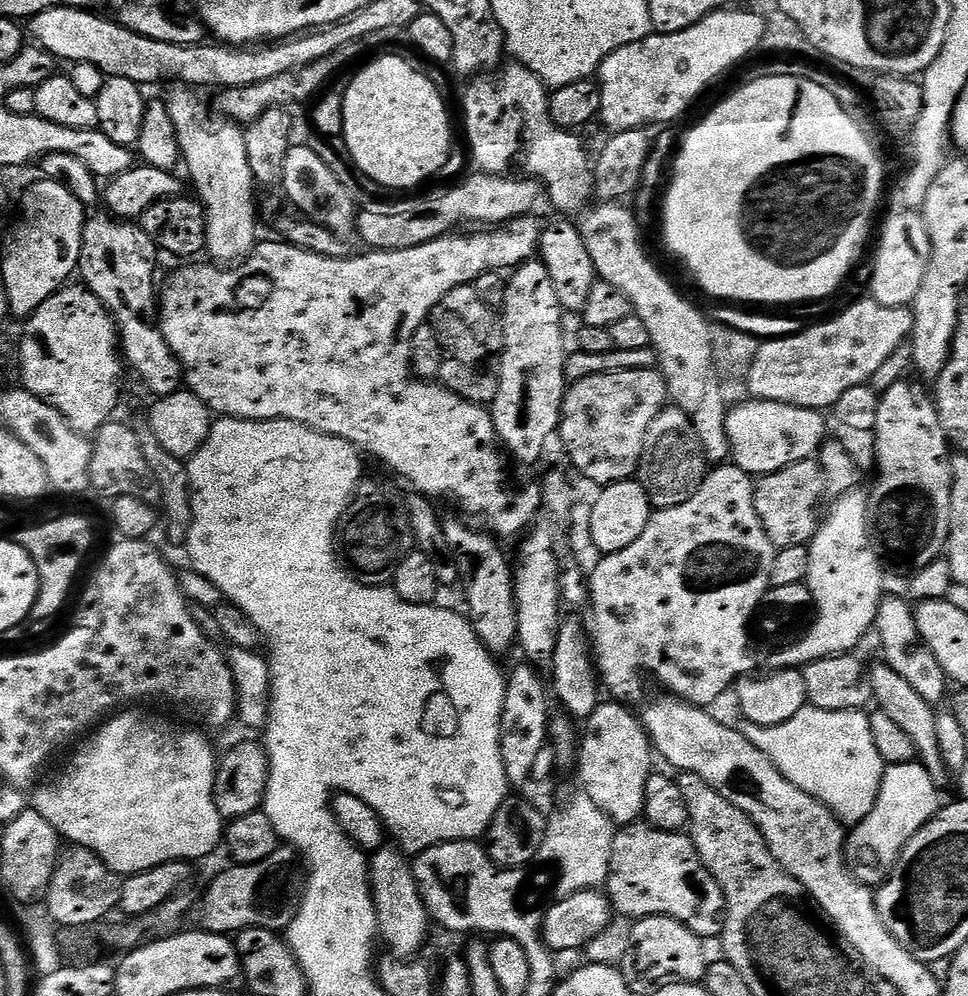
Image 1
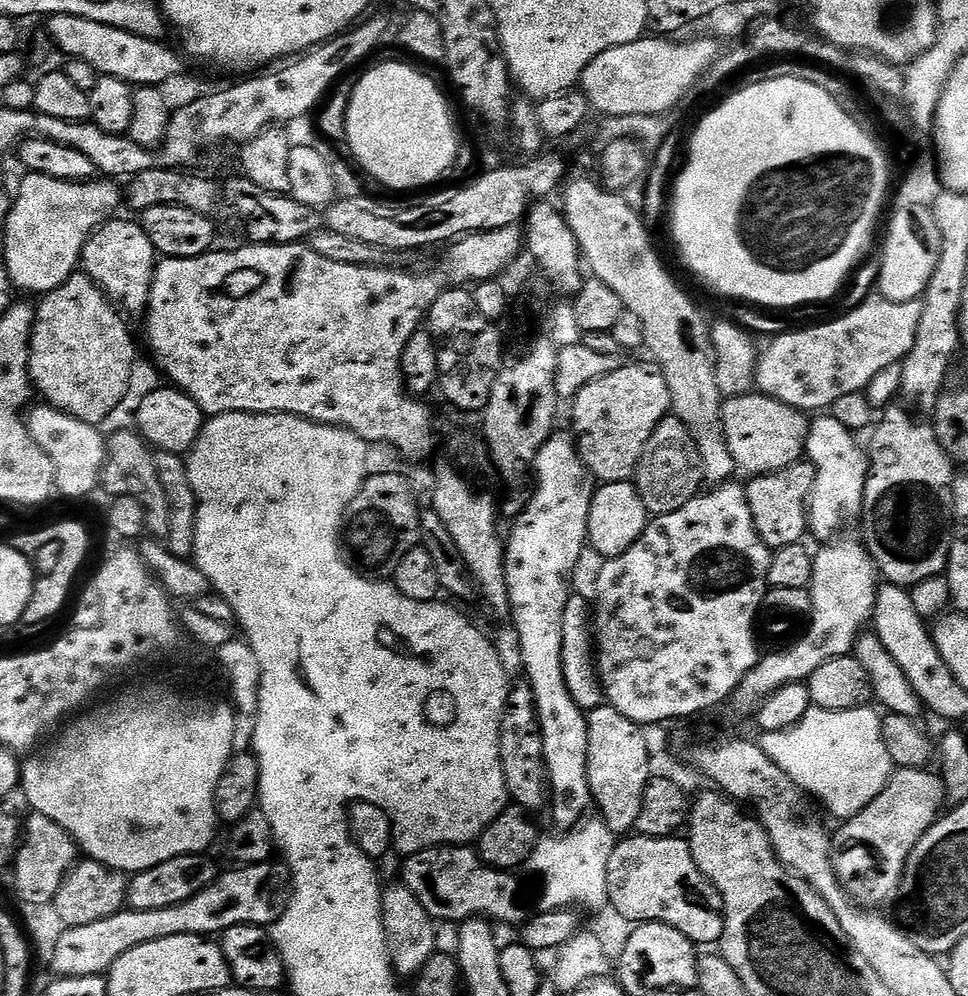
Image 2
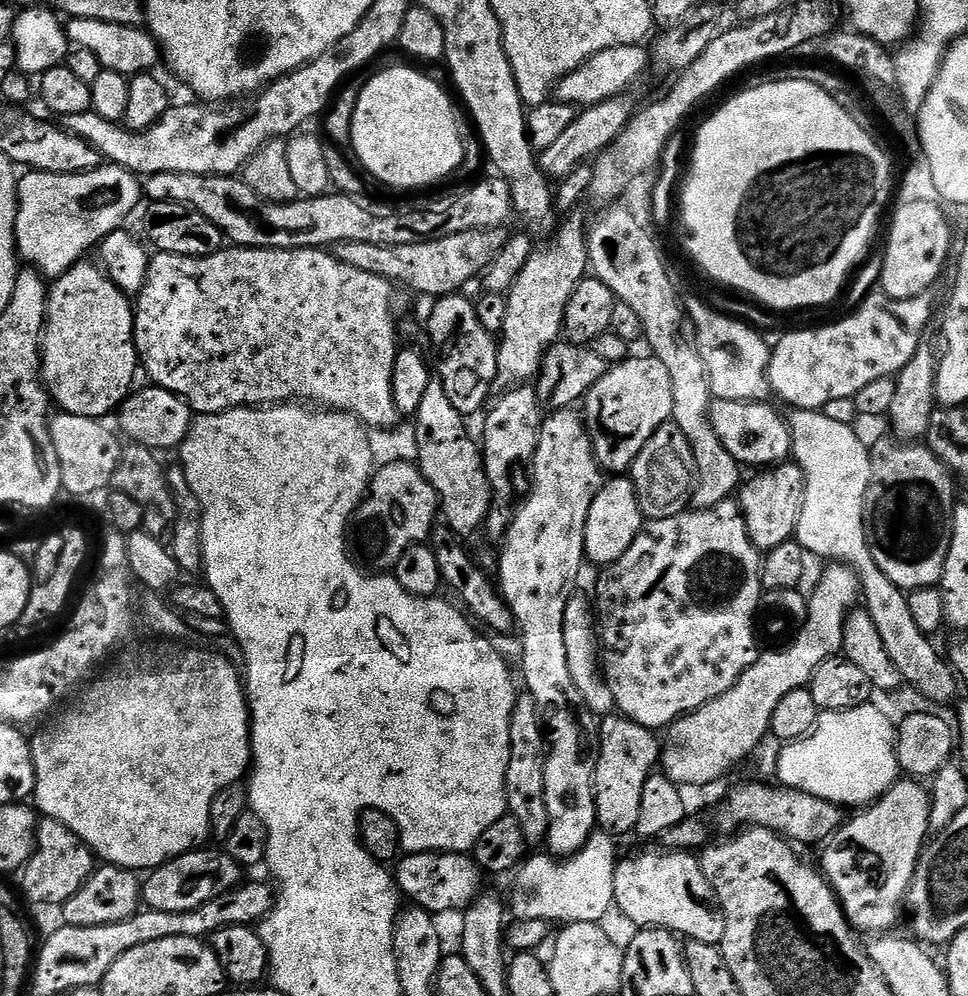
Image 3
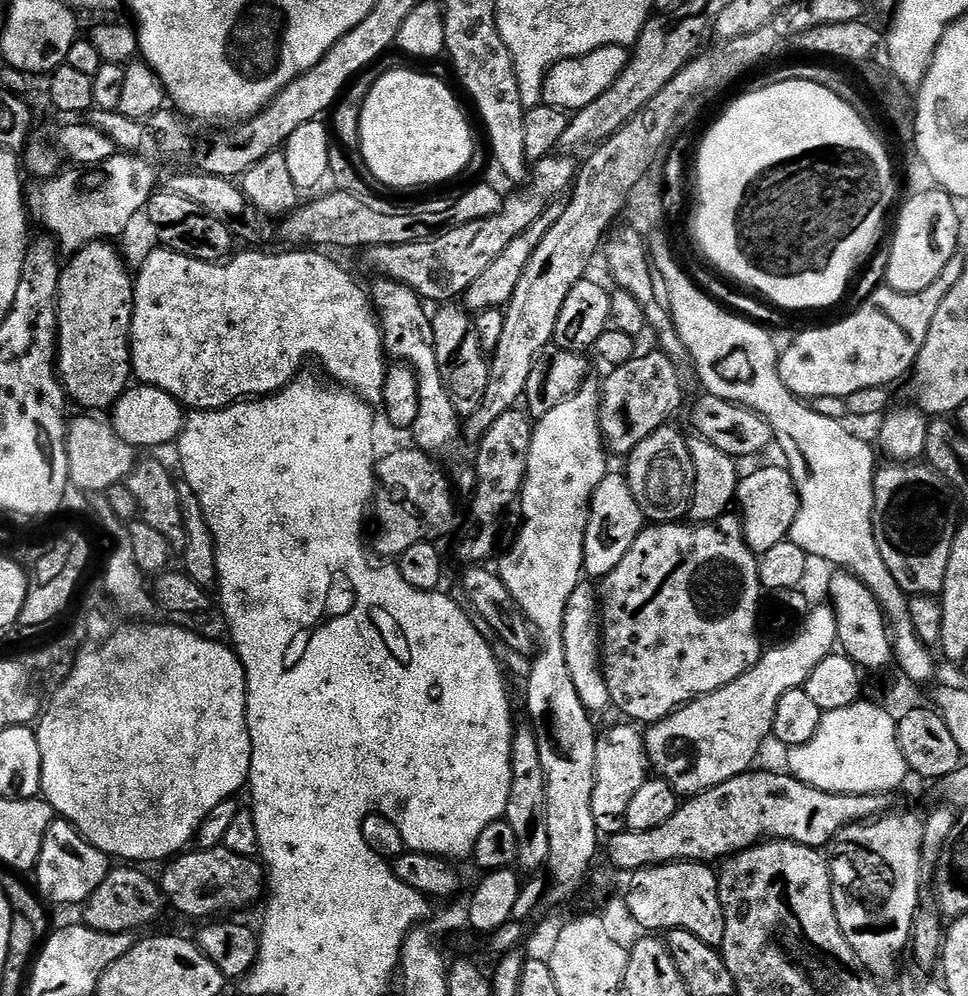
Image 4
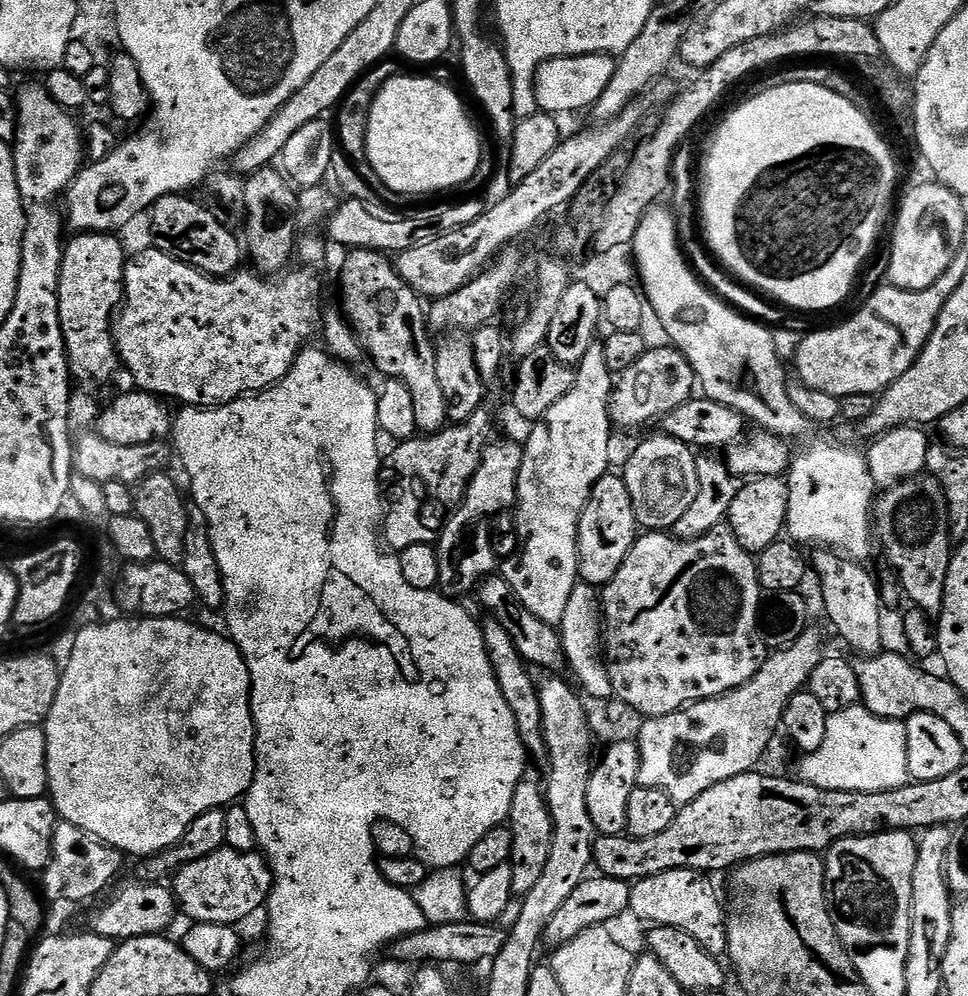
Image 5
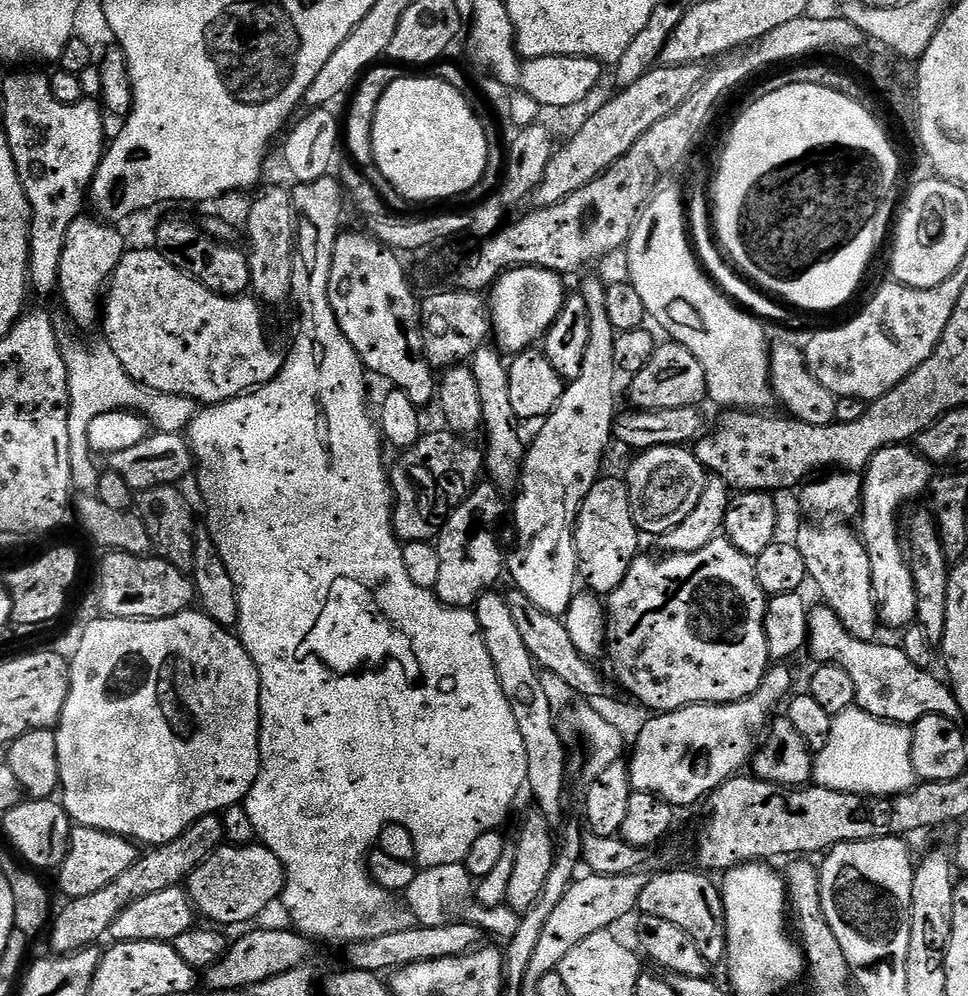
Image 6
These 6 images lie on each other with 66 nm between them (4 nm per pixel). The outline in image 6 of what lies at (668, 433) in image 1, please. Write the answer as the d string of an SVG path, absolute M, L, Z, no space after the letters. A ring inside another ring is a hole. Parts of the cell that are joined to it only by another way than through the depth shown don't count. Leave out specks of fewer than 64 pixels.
M684 446L651 448L639 453L635 459L636 461L628 468L628 476L626 475L632 517L641 533L649 532L652 538L659 538L666 530L674 530L674 526L678 526L678 522L683 522L690 514L690 510L698 506L698 498L702 498L704 493L706 470L698 462L695 451Z

